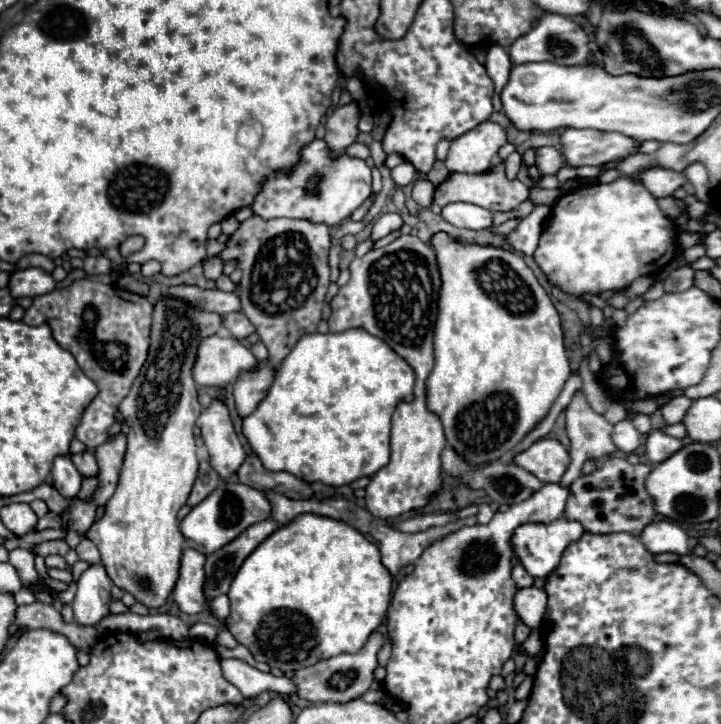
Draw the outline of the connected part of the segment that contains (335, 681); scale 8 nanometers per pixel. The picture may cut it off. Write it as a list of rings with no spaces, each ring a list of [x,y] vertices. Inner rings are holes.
[[[372,632],[364,648],[356,654],[338,654],[328,660],[320,660],[314,666],[302,668],[294,674],[298,694],[310,702],[348,702],[350,698],[362,696],[374,680],[374,670],[378,668],[378,652],[384,646],[384,634]]]

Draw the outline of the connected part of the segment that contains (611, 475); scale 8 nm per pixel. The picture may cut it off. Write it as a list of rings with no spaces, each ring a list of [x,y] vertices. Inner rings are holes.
[[[610,456],[602,468],[594,470],[588,476],[580,476],[570,484],[570,500],[566,504],[566,518],[578,520],[584,530],[592,534],[610,534],[610,532],[630,532],[640,534],[646,524],[656,516],[654,500],[646,492],[646,476],[650,466],[646,464],[628,464],[626,458]]]

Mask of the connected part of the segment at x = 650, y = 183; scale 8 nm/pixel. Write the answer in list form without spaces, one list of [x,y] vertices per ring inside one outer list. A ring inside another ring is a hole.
[[[650,166],[644,168],[638,174],[640,182],[648,188],[648,192],[654,198],[666,198],[666,196],[674,196],[674,192],[678,188],[682,188],[682,184],[686,182],[682,172],[670,170],[670,168],[662,168],[662,166]]]

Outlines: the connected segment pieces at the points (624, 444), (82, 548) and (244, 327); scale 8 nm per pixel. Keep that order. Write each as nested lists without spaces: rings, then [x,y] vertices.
[[[622,420],[622,422],[618,422],[614,426],[612,440],[618,446],[618,450],[628,454],[628,452],[632,452],[632,450],[636,450],[640,446],[642,436],[640,436],[640,432],[634,428],[634,424],[630,420]]]
[[[82,540],[82,542],[76,546],[76,552],[78,552],[80,560],[86,560],[86,562],[90,562],[90,564],[100,562],[100,552],[98,552],[98,548],[96,548],[90,540]]]
[[[230,312],[230,316],[222,316],[222,324],[238,340],[246,338],[246,336],[250,336],[254,332],[254,326],[250,324],[250,320],[242,312]]]

